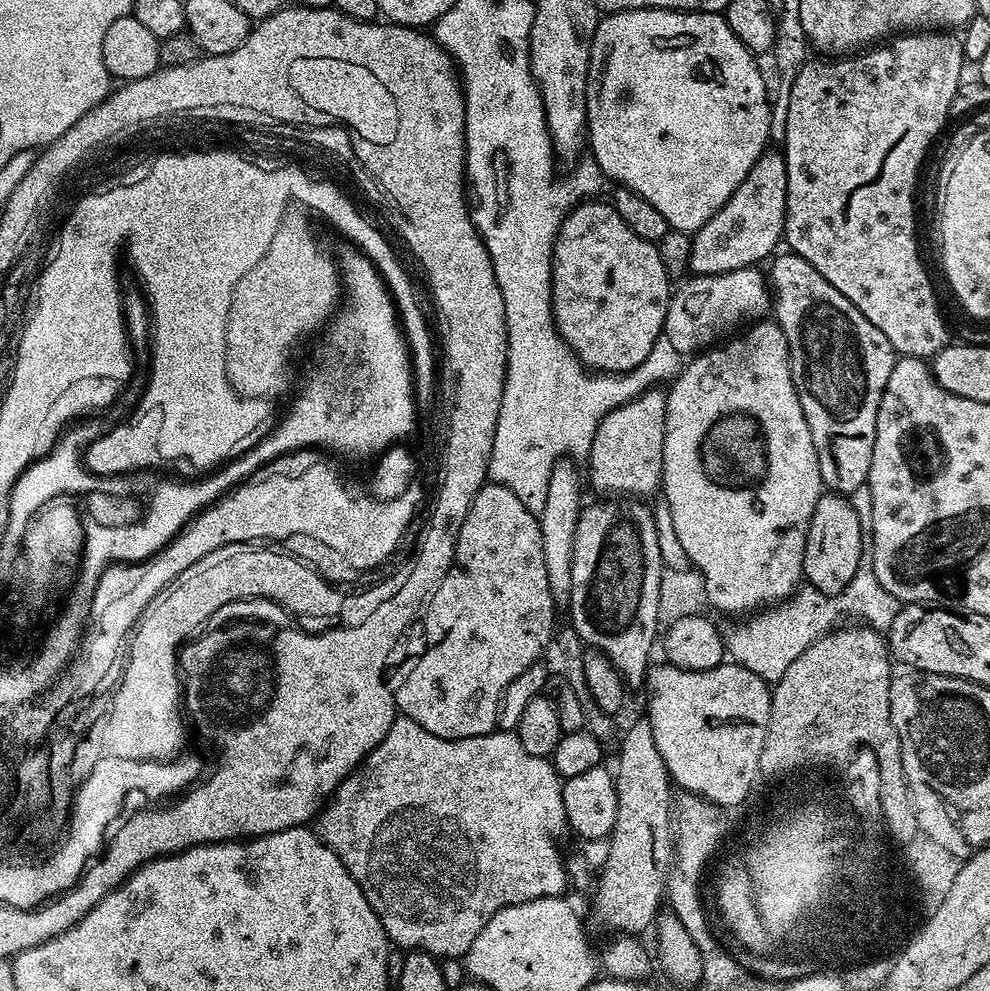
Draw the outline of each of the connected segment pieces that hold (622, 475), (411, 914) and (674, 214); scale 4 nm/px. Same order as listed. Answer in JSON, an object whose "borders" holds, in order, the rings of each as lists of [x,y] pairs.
{"borders":[[[[649,390],[607,412],[594,434],[586,463],[586,480],[604,498],[655,497],[664,475],[664,419],[667,395]]],[[[397,715],[386,738],[382,738],[380,745],[352,770],[325,803],[318,816],[318,835],[326,846],[330,846],[330,850],[334,850],[334,854],[338,854],[338,858],[342,858],[342,866],[350,870],[350,878],[362,886],[366,902],[370,902],[374,914],[378,914],[389,941],[395,947],[397,944],[403,950],[429,952],[437,958],[462,958],[470,950],[470,942],[478,938],[478,930],[482,930],[482,926],[486,926],[486,922],[490,922],[498,910],[538,898],[560,896],[563,888],[569,887],[566,860],[565,857],[560,857],[555,840],[555,836],[566,828],[566,810],[562,806],[563,789],[562,778],[556,773],[551,759],[529,754],[516,737],[515,731],[493,730],[484,736],[447,740],[438,738],[438,734],[430,734],[430,730],[422,730],[422,726],[418,726],[418,722],[410,717]]],[[[639,8],[629,12],[607,13],[597,23],[590,50],[590,70],[588,71],[588,85],[586,86],[586,106],[588,107],[588,126],[586,129],[586,144],[592,148],[591,159],[600,168],[605,177],[608,176],[619,187],[634,190],[654,210],[662,213],[666,218],[669,229],[695,234],[699,228],[706,226],[726,202],[730,202],[730,194],[742,186],[742,178],[750,174],[750,166],[758,162],[758,158],[769,147],[771,110],[770,84],[764,81],[760,68],[756,65],[757,57],[738,42],[734,30],[730,30],[728,21],[723,15],[715,12],[672,12],[669,8]]]]}

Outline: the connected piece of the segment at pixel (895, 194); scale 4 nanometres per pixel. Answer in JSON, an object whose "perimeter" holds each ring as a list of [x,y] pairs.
{"perimeter":[[[948,30],[914,32],[897,35],[863,54],[852,54],[847,58],[816,59],[820,60],[806,60],[801,72],[794,78],[793,89],[790,90],[786,134],[782,143],[786,162],[786,218],[783,239],[786,244],[788,240],[789,246],[792,247],[789,249],[795,255],[806,258],[806,262],[810,262],[810,266],[814,266],[814,270],[818,270],[818,274],[822,274],[822,278],[826,278],[826,282],[830,282],[834,290],[838,290],[838,294],[850,298],[850,302],[854,302],[854,306],[858,306],[858,310],[862,310],[862,314],[870,318],[870,322],[874,322],[874,326],[878,326],[882,334],[886,334],[895,352],[900,356],[931,358],[949,344],[950,336],[947,326],[944,325],[944,316],[940,313],[940,304],[936,301],[936,292],[932,289],[932,280],[920,261],[919,250],[916,249],[916,175],[920,172],[920,163],[923,162],[932,139],[943,130],[944,123],[950,120],[949,108],[960,88],[966,67],[964,41],[959,35]]]}

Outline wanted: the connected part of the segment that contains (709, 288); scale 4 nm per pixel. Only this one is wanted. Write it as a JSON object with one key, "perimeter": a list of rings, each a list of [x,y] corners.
{"perimeter":[[[753,266],[717,276],[693,275],[689,284],[681,283],[681,288],[677,292],[675,289],[669,299],[664,319],[663,335],[670,338],[674,350],[682,354],[699,354],[735,333],[745,323],[744,319],[756,322],[767,317],[764,315],[770,312],[770,284],[760,270]]]}

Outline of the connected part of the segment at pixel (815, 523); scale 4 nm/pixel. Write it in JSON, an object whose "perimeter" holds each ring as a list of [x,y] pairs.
{"perimeter":[[[831,490],[820,495],[806,534],[803,579],[827,596],[837,596],[853,587],[852,579],[860,572],[860,559],[866,556],[866,532],[860,529],[860,516],[848,500],[847,495]]]}

